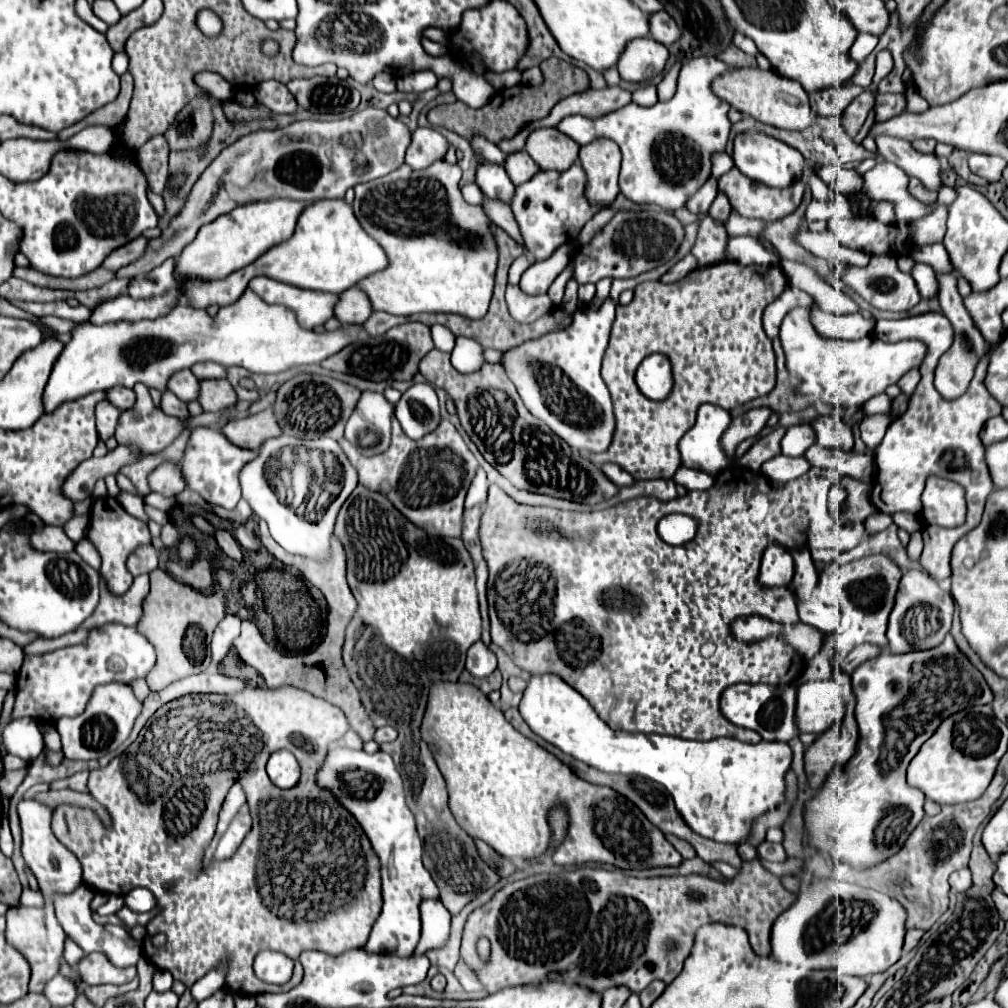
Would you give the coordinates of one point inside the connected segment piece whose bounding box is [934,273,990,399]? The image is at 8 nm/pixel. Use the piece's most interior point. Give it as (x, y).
(956, 368)

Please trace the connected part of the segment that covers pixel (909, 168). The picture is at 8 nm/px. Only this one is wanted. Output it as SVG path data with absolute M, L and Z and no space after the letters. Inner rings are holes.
M884 135L876 137L876 145L882 159L902 167L906 175L914 175L916 179L920 179L924 187L930 187L930 191L940 191L940 187L944 185L942 167L934 153L920 153L912 149L908 141L896 137L884 137Z

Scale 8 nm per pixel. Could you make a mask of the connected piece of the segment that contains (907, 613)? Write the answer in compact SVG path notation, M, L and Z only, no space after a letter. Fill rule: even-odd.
M910 569L908 573L904 573L904 577L900 581L896 605L890 613L890 623L888 623L888 631L886 631L890 651L908 653L908 651L936 647L938 643L942 643L944 635L950 631L952 615L954 615L954 601L938 585L938 581L918 569Z

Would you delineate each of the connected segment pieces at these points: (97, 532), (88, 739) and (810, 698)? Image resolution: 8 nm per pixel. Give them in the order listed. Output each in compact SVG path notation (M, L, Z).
M102 497L96 499L90 513L90 541L102 555L102 577L106 579L106 587L112 595L124 595L122 591L128 591L133 582L133 576L127 570L126 560L132 551L136 551L142 545L152 545L152 535L148 531L148 525L124 511L124 507L114 497Z
M108 683L94 689L94 695L86 707L86 711L74 719L62 717L56 721L56 729L62 735L62 751L70 761L86 761L100 759L106 751L116 751L120 743L128 739L132 727L142 713L142 703L134 697L132 689L124 683Z
M834 679L806 681L798 687L796 725L800 733L828 731L844 717L842 689Z

